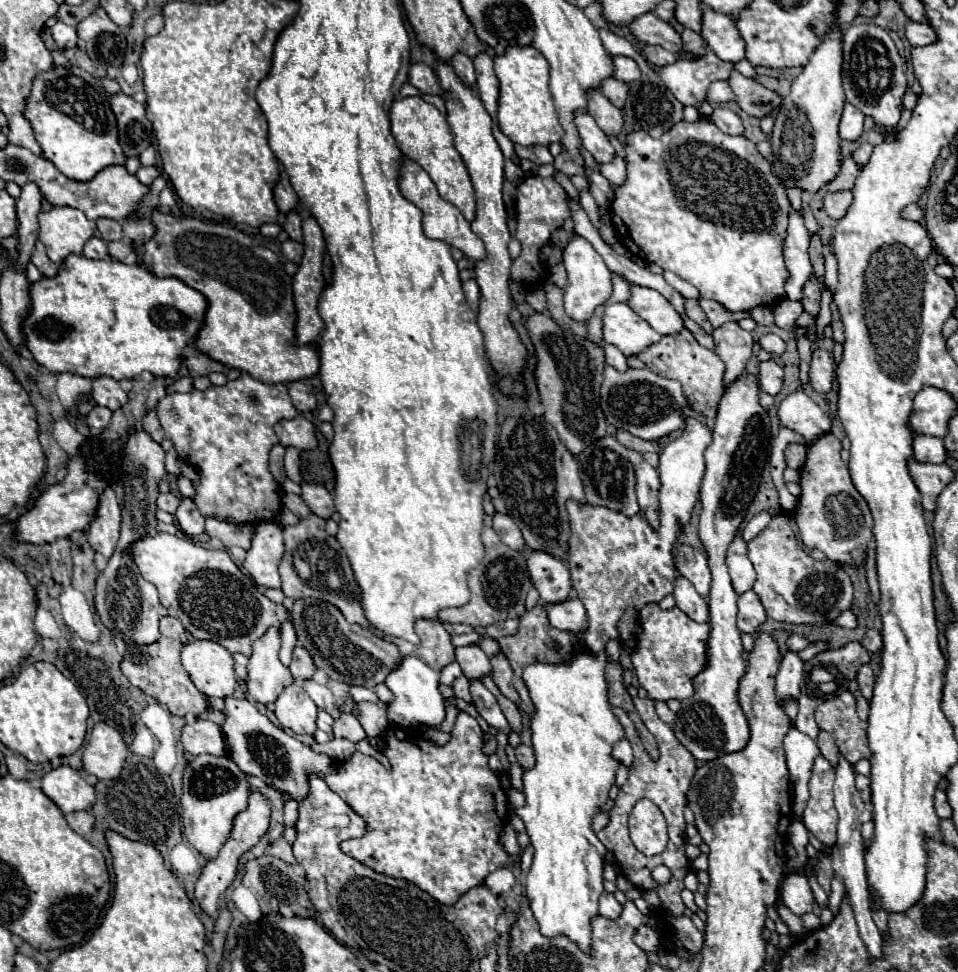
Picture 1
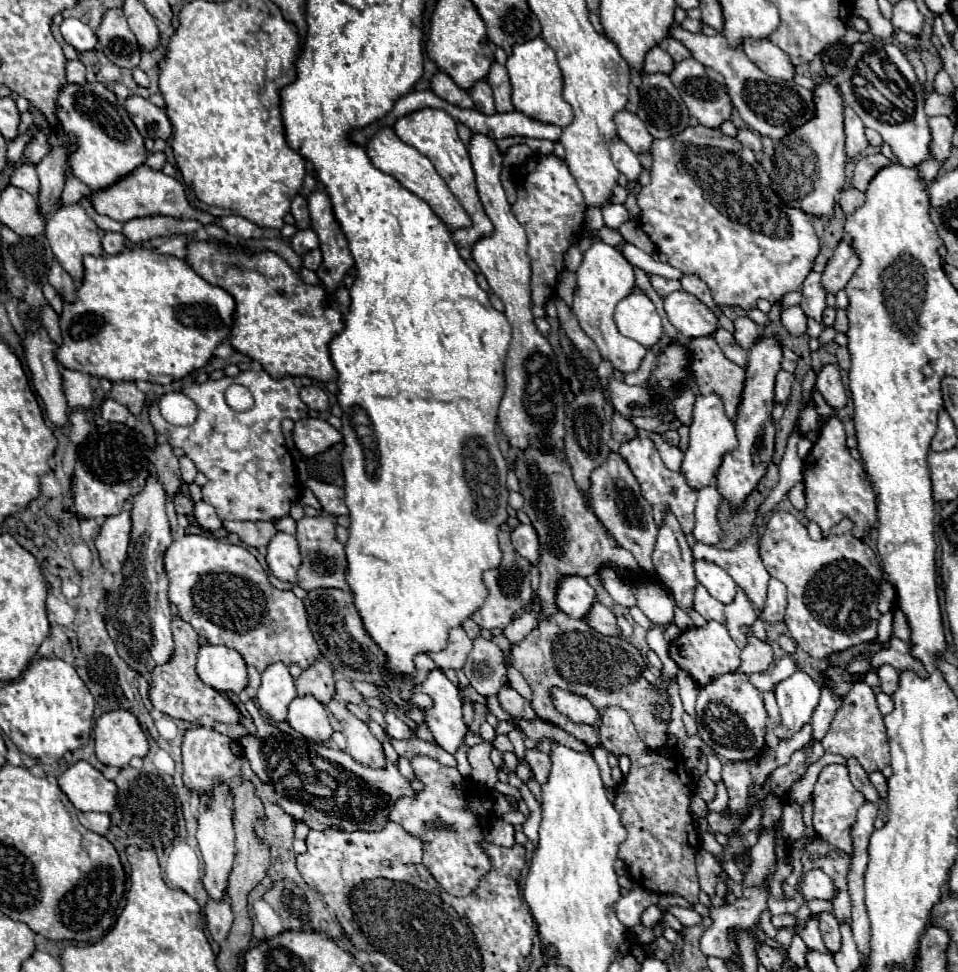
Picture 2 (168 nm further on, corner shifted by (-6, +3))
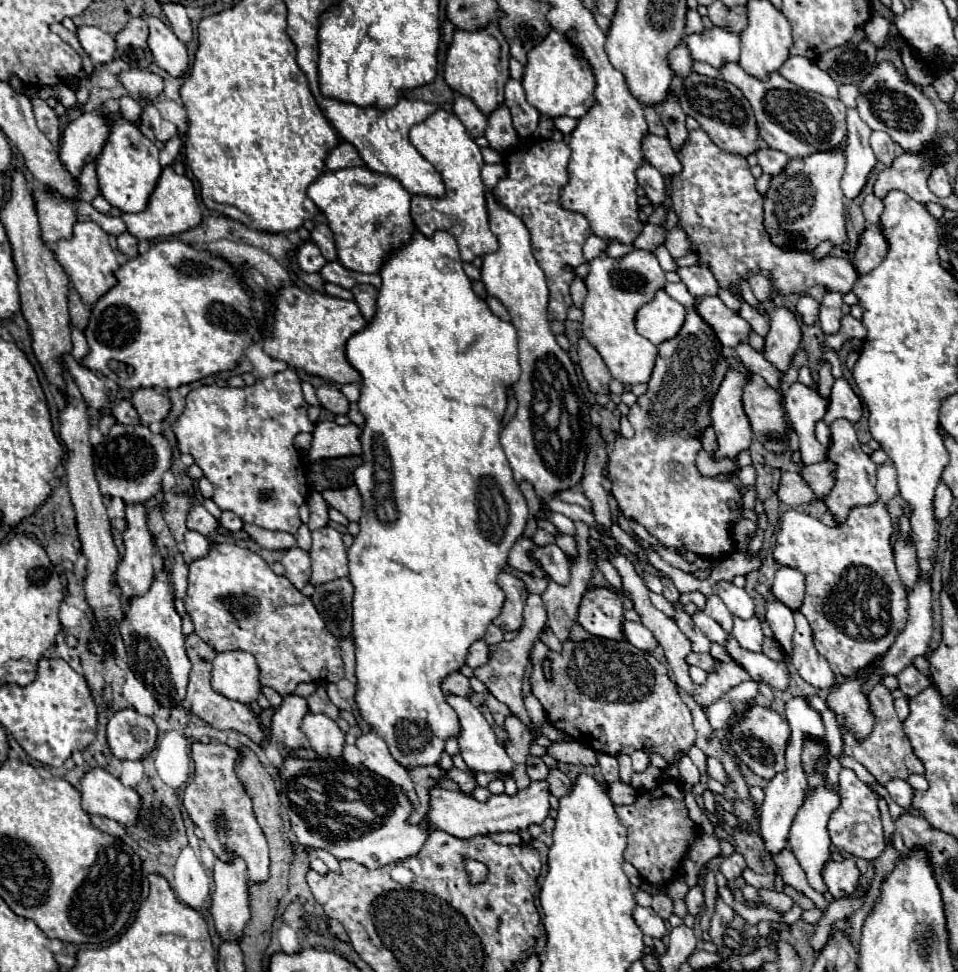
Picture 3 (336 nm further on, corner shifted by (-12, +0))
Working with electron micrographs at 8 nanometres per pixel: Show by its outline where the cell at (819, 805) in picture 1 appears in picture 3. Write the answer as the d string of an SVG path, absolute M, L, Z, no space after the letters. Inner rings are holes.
M852 769L840 771L840 801L842 801L840 809L832 813L832 821L828 823L828 831L834 847L840 853L862 857L866 861L880 857L880 853L884 851L884 835L882 835L882 823L878 811L878 797L868 785L864 785L856 777Z

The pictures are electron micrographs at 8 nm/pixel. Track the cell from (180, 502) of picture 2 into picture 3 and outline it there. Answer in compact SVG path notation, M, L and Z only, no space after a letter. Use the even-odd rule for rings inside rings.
M194 505L188 513L188 529L198 531L202 535L210 535L218 529L218 521L202 505Z

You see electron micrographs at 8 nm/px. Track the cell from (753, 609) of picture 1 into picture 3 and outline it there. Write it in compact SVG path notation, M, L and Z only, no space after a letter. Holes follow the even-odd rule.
M782 567L776 571L776 579L772 585L772 593L788 605L792 611L798 611L804 595L806 595L806 577L798 569L792 567Z

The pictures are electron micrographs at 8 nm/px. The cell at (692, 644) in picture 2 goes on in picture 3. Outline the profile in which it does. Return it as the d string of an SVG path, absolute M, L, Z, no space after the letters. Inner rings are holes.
M730 635L728 637L728 645L726 645L728 653L748 671L748 675L754 681L762 681L774 689L786 691L788 683L790 683L790 671L786 661L774 661L770 657L766 657L764 653L752 653L742 649L736 639Z

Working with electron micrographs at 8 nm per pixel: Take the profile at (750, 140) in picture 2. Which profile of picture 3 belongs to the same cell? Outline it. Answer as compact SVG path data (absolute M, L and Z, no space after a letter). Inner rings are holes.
M758 149L758 151L756 151L756 157L758 157L758 163L760 163L762 171L764 171L766 175L770 175L770 177L780 175L780 173L786 169L788 161L790 161L788 155L780 153L780 151L776 151L776 149Z

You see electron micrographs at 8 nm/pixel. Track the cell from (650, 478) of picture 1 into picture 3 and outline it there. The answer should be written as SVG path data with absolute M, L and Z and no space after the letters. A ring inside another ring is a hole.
M698 611L696 615L692 615L694 619L694 625L712 641L712 643L718 643L718 645L724 645L728 641L728 633L714 621L710 619L704 611Z

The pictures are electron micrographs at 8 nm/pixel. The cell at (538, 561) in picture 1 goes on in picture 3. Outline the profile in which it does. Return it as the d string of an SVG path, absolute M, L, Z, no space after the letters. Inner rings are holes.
M604 587L586 591L578 613L578 623L594 637L614 639L614 641L626 639L622 629L624 605L616 593Z

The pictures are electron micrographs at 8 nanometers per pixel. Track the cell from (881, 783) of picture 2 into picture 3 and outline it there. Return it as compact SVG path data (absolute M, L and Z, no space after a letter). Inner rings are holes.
M892 779L892 781L888 781L886 791L888 791L888 795L890 795L900 807L906 809L906 807L912 805L912 799L914 799L914 787L912 787L908 781Z

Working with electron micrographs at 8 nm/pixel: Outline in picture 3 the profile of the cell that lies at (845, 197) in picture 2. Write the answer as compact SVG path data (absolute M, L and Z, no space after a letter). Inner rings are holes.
M868 195L862 203L862 211L864 211L864 217L868 221L868 225L878 225L880 223L880 215L884 211L884 201L876 195Z

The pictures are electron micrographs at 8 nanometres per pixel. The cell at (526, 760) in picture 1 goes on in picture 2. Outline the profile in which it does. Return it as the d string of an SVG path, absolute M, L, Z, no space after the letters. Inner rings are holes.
M526 750L526 762L530 764L534 778L542 784L546 782L546 774L550 774L550 756L540 750Z

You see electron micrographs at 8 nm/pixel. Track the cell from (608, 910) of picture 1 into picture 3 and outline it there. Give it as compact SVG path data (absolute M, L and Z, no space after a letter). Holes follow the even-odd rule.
M636 907L634 909L634 921L638 923L638 927L642 929L644 935L650 935L654 939L662 939L668 931L664 919L658 917L652 909L646 909L646 907Z

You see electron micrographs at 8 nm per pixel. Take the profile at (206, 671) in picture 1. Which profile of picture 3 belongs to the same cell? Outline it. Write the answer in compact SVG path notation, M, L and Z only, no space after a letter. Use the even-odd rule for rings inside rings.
M218 653L212 663L212 687L224 697L250 705L260 695L258 665L250 653Z

